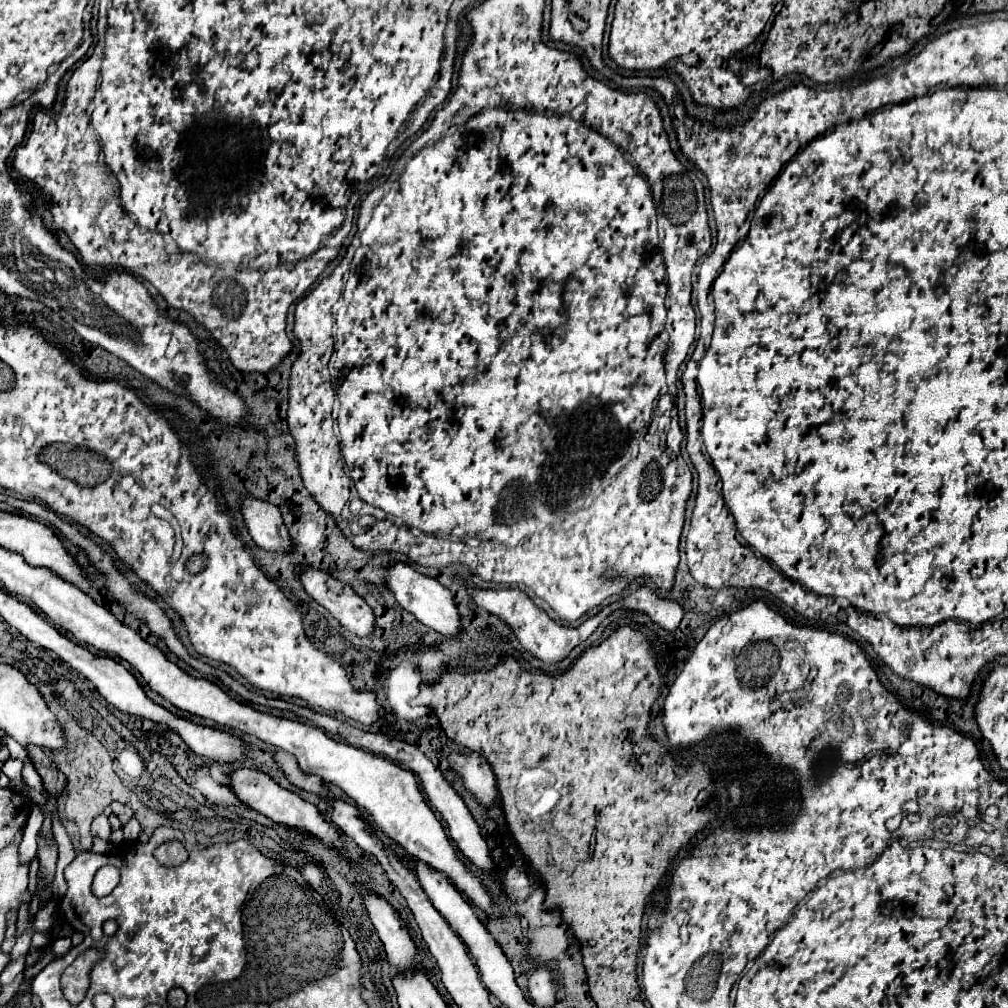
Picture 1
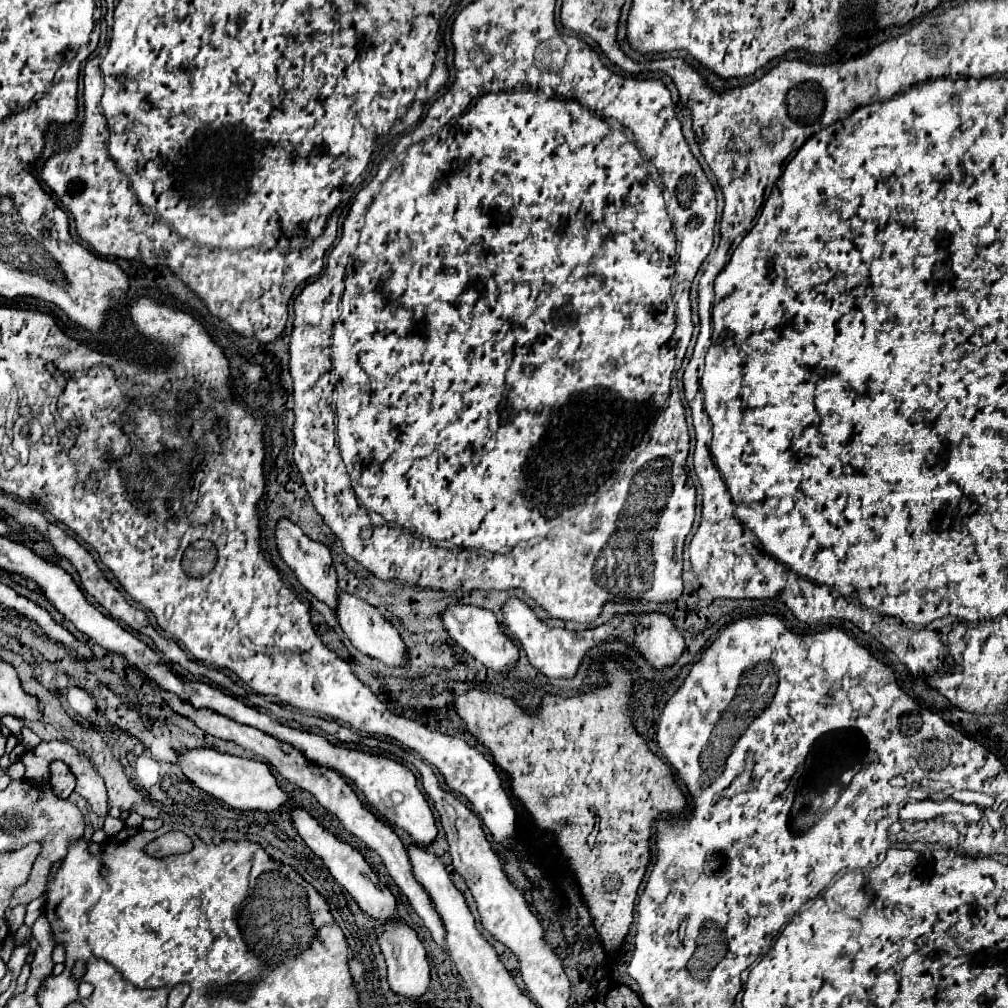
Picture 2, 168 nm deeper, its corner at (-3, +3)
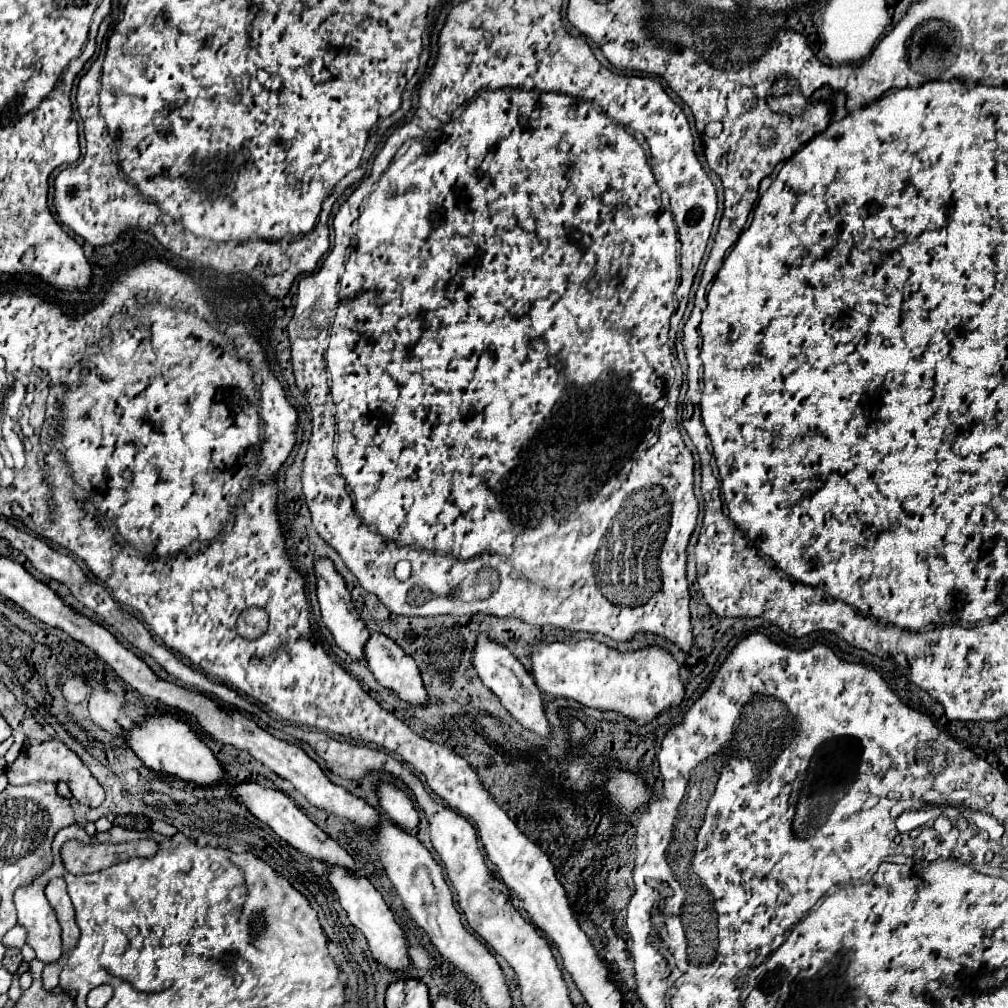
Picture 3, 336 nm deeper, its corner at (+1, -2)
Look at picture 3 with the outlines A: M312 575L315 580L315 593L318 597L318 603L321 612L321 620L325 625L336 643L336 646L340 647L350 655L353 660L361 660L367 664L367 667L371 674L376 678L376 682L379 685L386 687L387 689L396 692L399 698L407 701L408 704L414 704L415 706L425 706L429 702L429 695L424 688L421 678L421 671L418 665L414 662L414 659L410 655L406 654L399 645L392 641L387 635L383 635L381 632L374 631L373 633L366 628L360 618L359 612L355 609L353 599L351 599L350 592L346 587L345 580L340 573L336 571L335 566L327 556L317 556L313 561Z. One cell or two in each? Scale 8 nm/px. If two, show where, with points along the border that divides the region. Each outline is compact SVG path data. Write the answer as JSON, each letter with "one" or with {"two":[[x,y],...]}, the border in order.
{"A":{"two":[[371,632],[363,644],[363,660]]}}

